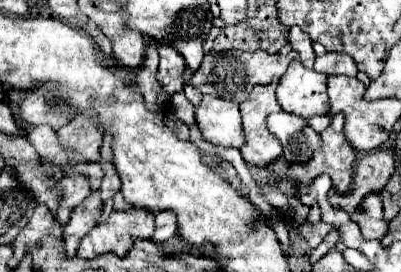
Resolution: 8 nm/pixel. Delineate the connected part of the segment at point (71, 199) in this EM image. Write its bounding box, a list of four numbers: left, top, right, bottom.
[55,175,91,225]

